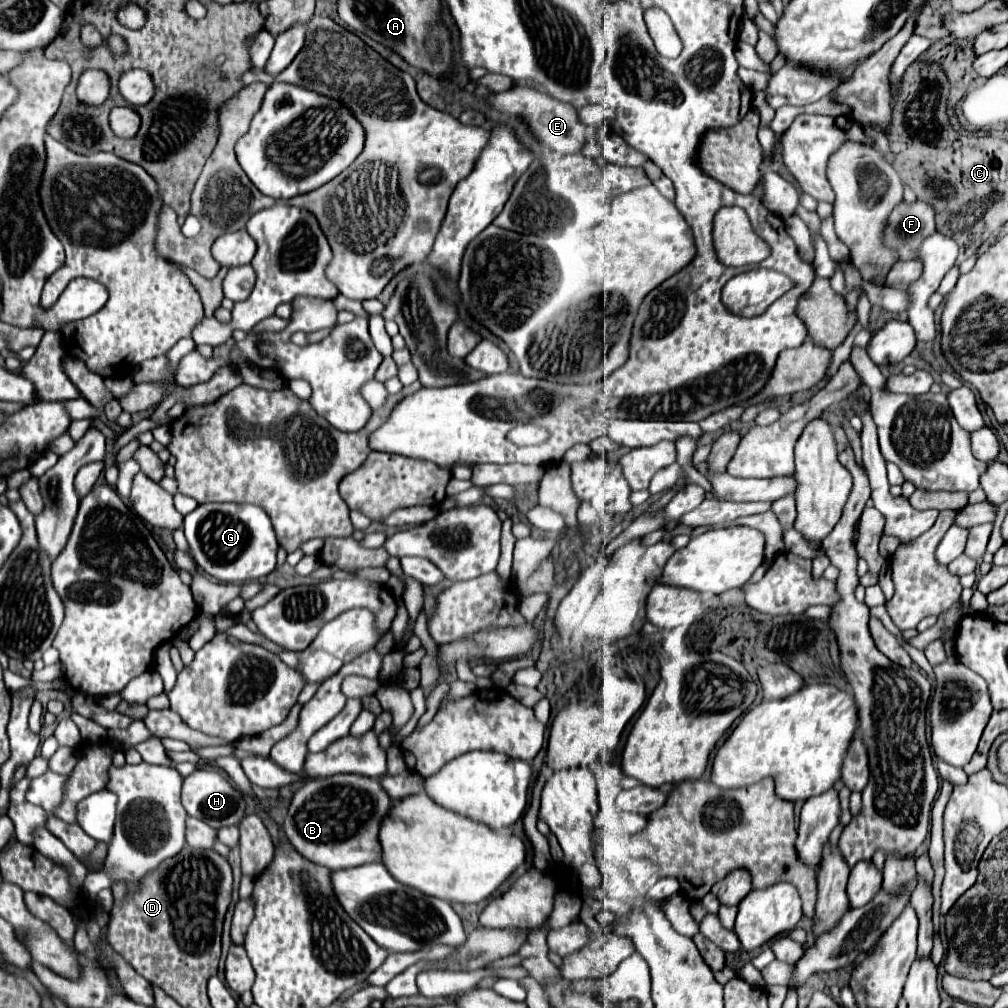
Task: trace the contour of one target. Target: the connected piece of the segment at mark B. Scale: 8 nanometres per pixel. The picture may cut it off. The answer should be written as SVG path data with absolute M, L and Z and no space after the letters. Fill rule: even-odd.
M332 775L326 779L310 779L302 789L294 793L282 829L290 837L298 853L310 857L310 861L314 861L316 865L326 865L330 871L340 871L382 859L378 833L390 809L392 809L392 799L382 789L378 779L364 775Z

